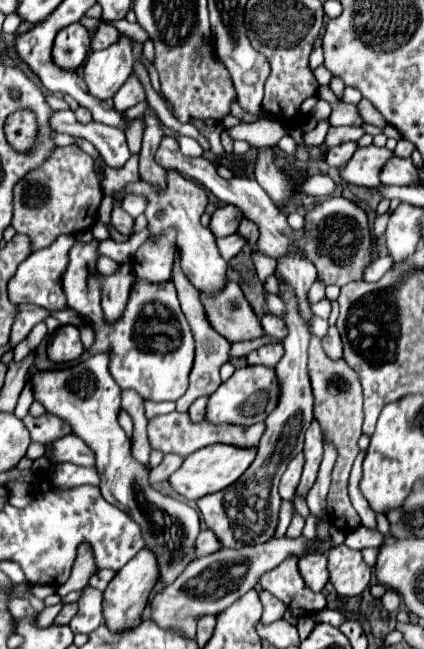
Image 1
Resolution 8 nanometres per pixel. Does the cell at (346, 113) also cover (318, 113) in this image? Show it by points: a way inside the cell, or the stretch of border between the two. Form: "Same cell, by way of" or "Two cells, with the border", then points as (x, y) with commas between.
Two cells, with the border (319, 98), (322, 98), (323, 100), (326, 100), (327, 102), (329, 102), (329, 104), (331, 104), (332, 112), (328, 119)

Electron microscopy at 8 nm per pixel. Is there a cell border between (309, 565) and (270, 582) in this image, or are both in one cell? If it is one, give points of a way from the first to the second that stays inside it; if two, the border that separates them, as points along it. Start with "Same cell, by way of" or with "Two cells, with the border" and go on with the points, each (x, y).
Two cells, with the border (299, 559), (298, 570), (300, 571), (302, 578), (304, 578), (304, 580), (306, 581), (306, 584), (314, 592), (322, 591)

